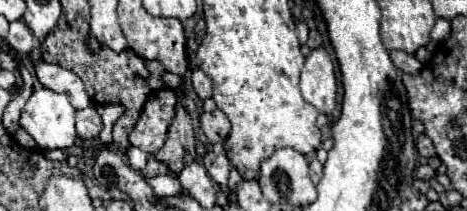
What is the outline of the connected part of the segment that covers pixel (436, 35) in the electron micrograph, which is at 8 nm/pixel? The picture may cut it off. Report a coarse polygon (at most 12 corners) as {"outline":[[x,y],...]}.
{"outline":[[443,18],[435,22],[431,40],[441,42],[447,38],[451,26]]}

